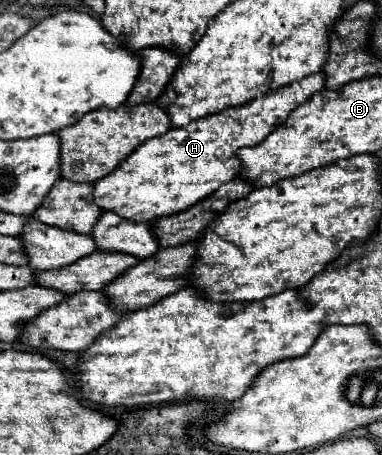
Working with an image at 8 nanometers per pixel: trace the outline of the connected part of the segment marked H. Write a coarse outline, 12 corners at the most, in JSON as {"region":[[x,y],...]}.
{"region":[[308,75],[144,141],[90,201],[136,223],[196,205],[324,89]]}

